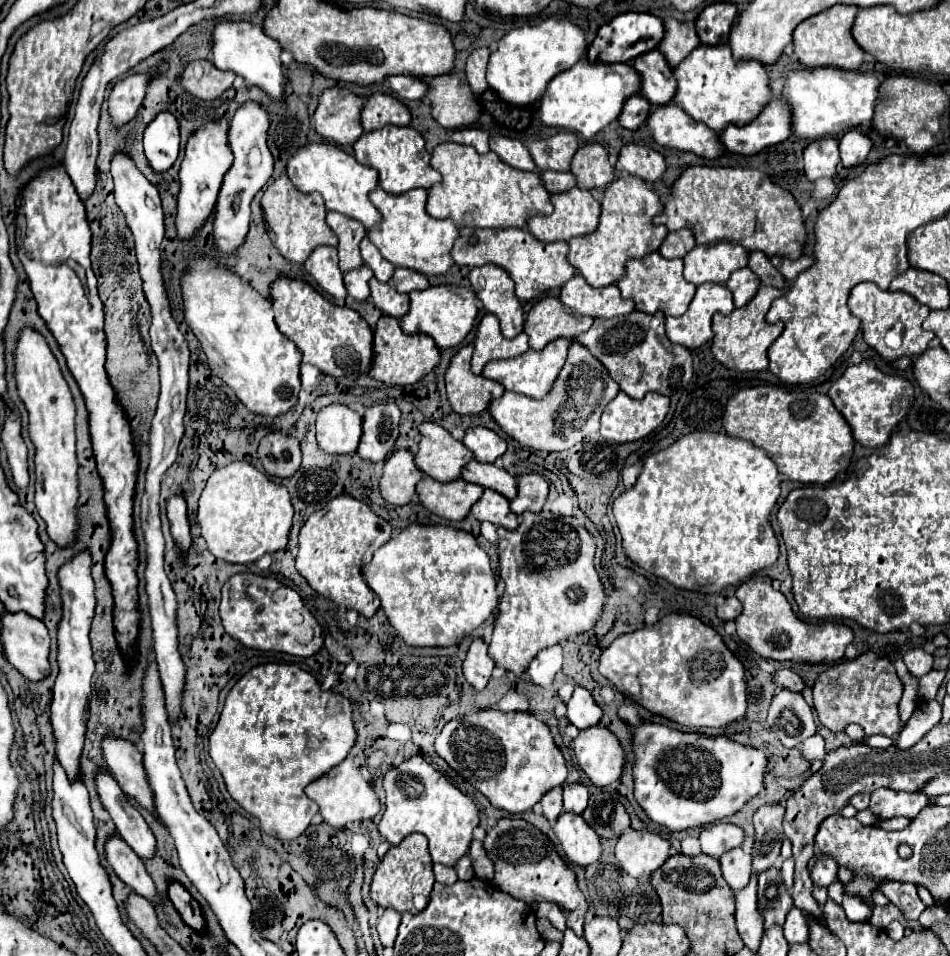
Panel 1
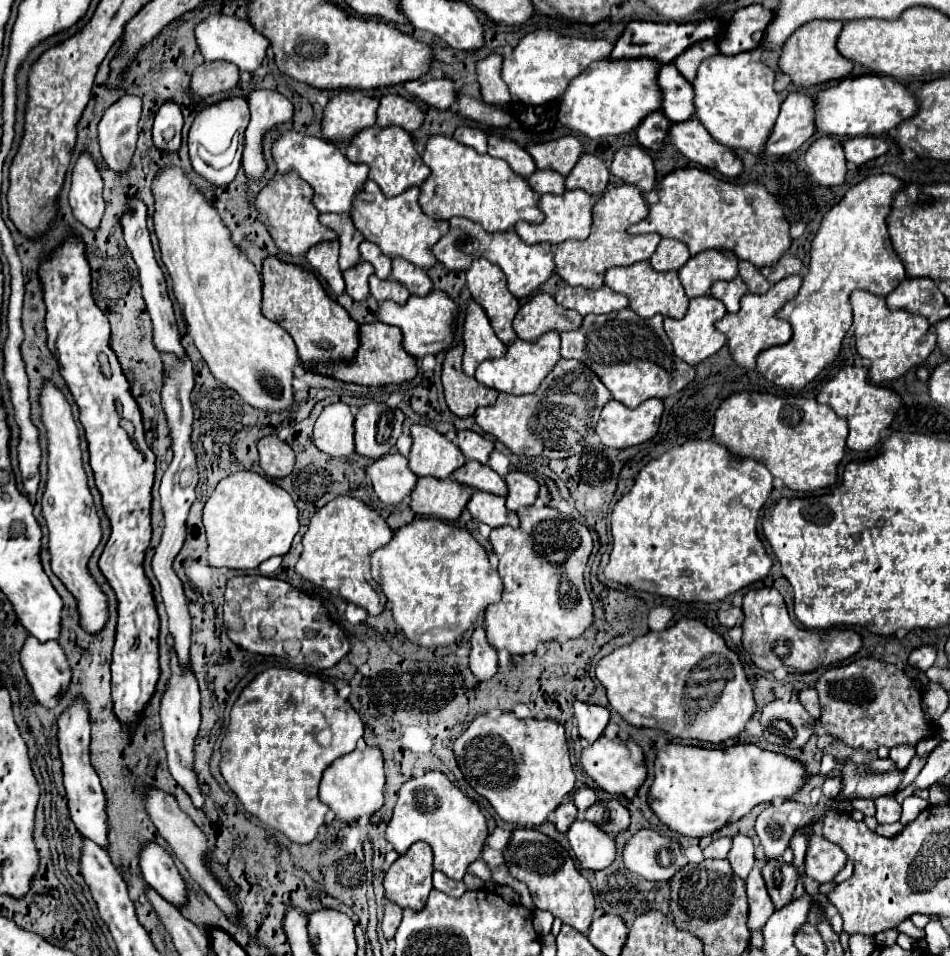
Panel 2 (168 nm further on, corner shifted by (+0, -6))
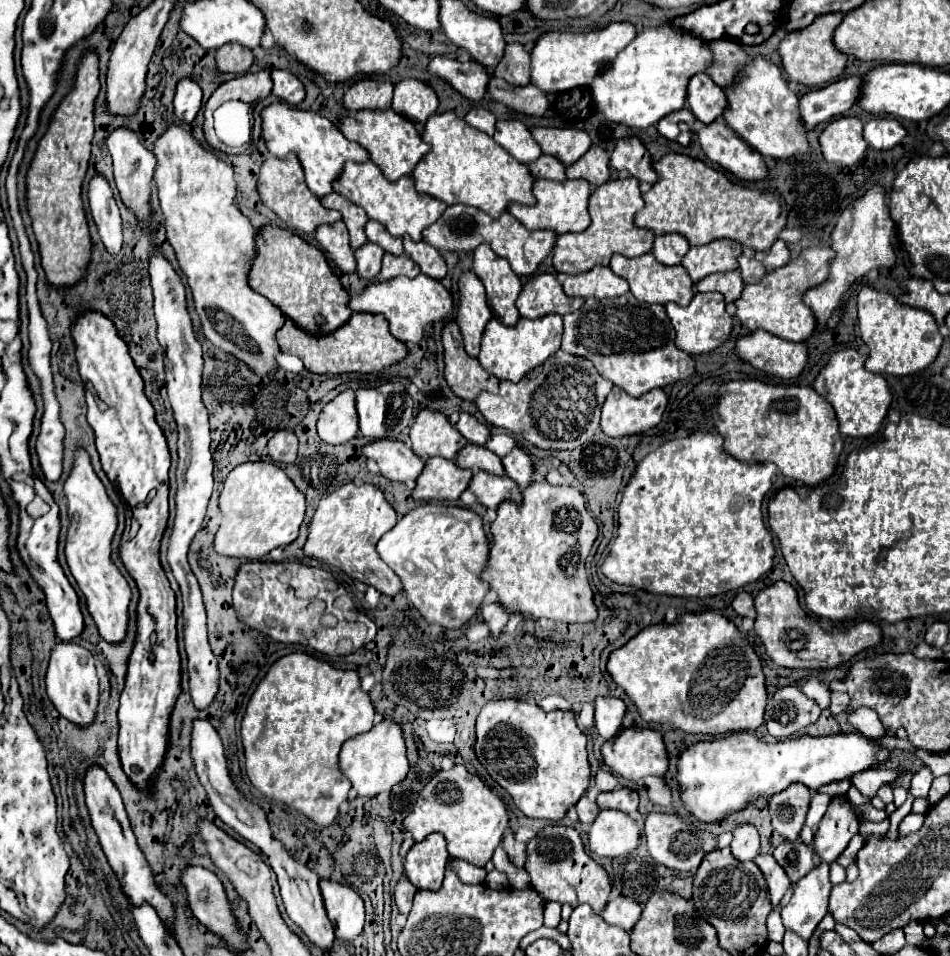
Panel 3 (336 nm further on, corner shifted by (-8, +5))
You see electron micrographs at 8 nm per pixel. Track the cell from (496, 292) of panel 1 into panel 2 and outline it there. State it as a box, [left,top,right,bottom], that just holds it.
[467,258,519,344]

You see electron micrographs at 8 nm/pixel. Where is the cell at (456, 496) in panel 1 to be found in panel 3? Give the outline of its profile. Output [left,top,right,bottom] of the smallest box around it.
[413,457,473,501]

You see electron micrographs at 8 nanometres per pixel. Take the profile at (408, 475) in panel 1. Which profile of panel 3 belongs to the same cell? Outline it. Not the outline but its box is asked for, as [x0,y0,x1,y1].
[363,439,425,483]

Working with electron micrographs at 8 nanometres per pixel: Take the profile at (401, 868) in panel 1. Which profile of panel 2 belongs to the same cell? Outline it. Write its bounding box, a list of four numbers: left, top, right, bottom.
[385,842,433,910]

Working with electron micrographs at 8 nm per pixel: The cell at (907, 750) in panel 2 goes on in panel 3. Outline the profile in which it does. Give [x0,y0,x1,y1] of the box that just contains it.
[851,769,899,798]

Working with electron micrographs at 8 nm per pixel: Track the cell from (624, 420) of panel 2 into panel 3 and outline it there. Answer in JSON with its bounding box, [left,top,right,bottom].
[601,387,667,437]

